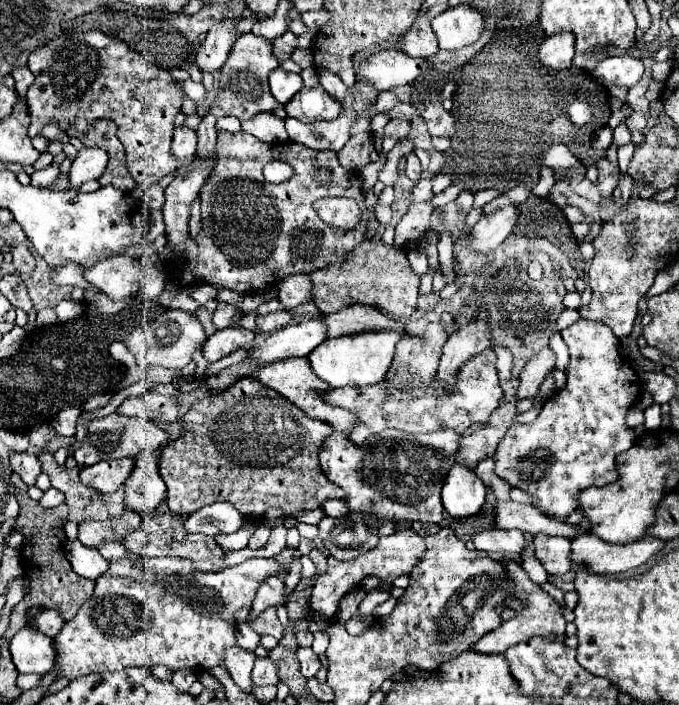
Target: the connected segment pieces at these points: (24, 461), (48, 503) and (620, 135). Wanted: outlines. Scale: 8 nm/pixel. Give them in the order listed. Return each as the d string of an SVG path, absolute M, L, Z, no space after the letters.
M10 451L10 467L14 473L22 477L26 485L34 485L40 471L40 459L38 455L26 453L26 451Z
M50 487L48 491L44 491L44 495L42 495L42 499L38 503L42 507L58 507L60 503L64 503L64 493L54 489L54 487Z
M625 119L621 124L614 130L613 133L613 143L620 147L626 143L631 142L631 133L629 132L627 126L625 125Z

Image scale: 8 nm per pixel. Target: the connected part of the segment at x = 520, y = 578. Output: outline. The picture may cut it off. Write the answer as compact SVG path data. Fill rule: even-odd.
M504 559L502 563L502 569L510 575L510 581L514 585L514 599L518 599L524 607L520 611L516 611L516 615L510 619L510 621L504 621L500 627L496 627L494 631L486 633L480 641L476 641L470 649L476 651L476 653L488 653L488 655L494 655L494 653L504 653L508 647L514 647L522 641L528 641L532 637L548 637L548 639L556 639L556 637L562 637L564 635L564 629L566 629L566 619L558 607L558 603L542 591L542 587L538 587L536 583L530 581L528 573L522 569L522 565L518 561L512 561L512 559Z

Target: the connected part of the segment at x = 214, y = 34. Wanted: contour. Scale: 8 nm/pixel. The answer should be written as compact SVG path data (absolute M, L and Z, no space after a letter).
M216 23L208 35L206 35L206 41L200 45L198 49L198 55L196 55L196 65L200 71L218 71L220 65L226 63L228 59L228 53L234 45L234 41L238 39L238 33L236 33L236 23L234 25L222 25L222 23Z

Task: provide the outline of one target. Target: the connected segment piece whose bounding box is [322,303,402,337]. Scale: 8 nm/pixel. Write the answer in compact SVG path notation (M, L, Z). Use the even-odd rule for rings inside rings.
M350 305L344 307L342 311L330 313L322 317L326 321L326 329L330 337L340 337L344 333L358 333L362 329L394 329L394 327L402 327L400 323L388 319L386 315L382 315L378 309L370 307L370 305Z

